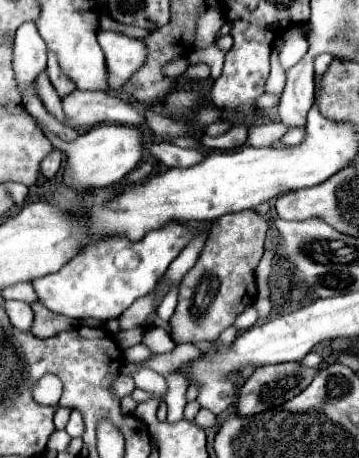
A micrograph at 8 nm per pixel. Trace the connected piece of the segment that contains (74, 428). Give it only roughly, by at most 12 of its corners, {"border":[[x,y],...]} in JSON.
{"border":[[71,411],[65,431],[71,437],[83,435],[83,415]]}

